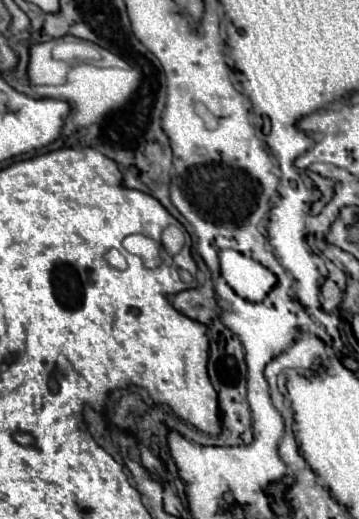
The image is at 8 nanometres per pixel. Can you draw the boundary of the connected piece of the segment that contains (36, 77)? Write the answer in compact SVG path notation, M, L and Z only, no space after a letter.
M43 42L31 46L31 62L29 62L29 78L31 84L63 84L67 76L67 62L59 62L51 58L51 50L55 44Z

